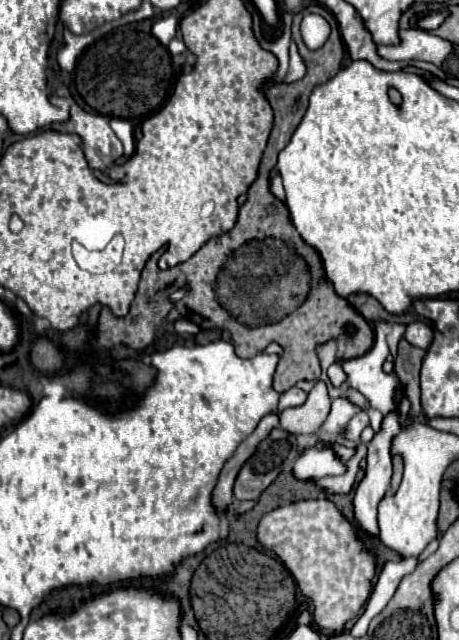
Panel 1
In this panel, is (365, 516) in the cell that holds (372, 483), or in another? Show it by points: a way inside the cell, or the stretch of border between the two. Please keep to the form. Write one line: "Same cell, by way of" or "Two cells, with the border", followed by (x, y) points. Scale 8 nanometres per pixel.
Same cell, by way of (364, 502)

